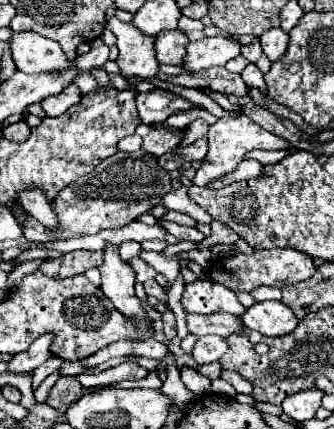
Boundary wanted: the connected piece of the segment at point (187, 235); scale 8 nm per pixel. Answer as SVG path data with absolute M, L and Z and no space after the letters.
M161 221L161 223L165 225L165 229L167 229L173 237L177 237L177 239L181 239L181 241L193 241L193 243L199 243L199 241L203 241L203 237L205 237L199 229L193 229L193 227L185 227L185 225L169 223L169 221Z

